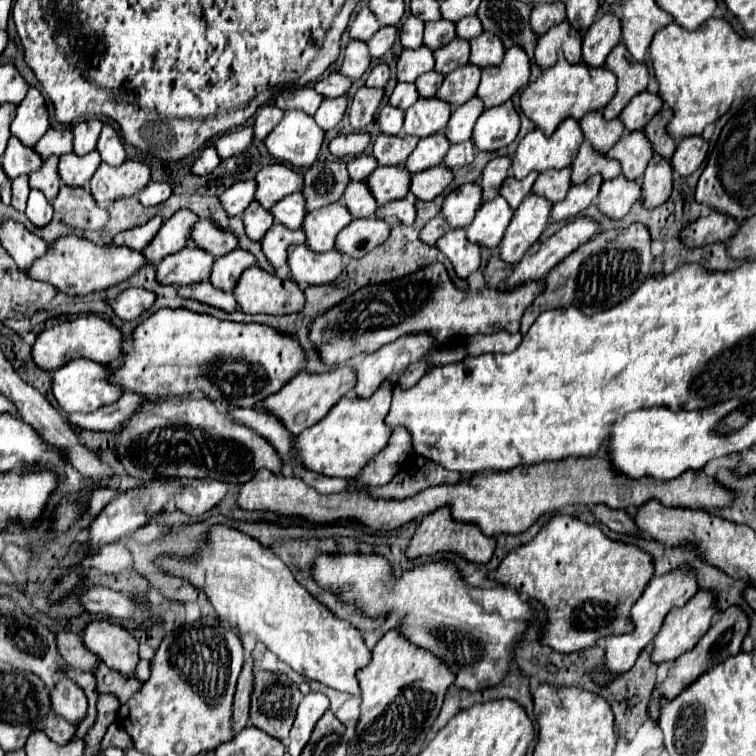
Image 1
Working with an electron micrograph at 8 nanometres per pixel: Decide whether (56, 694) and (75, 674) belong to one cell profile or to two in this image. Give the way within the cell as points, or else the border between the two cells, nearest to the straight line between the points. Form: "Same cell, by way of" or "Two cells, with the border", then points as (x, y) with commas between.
Two cells, with the border (66, 676), (70, 677), (71, 681), (74, 681), (83, 689), (88, 699), (89, 708), (87, 716), (79, 726), (76, 726)

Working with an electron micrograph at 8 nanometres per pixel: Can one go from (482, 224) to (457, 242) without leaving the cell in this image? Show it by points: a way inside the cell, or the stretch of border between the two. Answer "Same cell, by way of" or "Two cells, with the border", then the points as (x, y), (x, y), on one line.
Two cells, with the border (466, 228), (466, 236), (469, 238), (469, 241), (472, 241), (474, 244), (481, 244), (482, 246), (484, 246), (484, 248)

